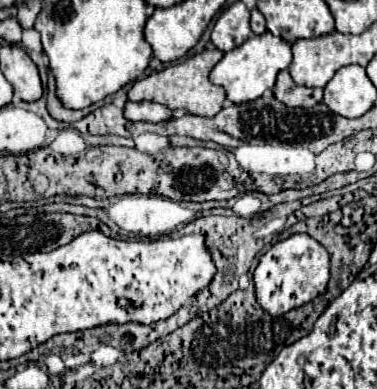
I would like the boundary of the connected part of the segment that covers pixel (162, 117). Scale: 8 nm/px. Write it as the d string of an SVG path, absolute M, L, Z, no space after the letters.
M140 101L140 103L126 103L124 115L130 121L150 121L150 123L162 123L162 121L170 121L174 117L174 113L170 109L166 109L166 105L158 105L152 101Z

